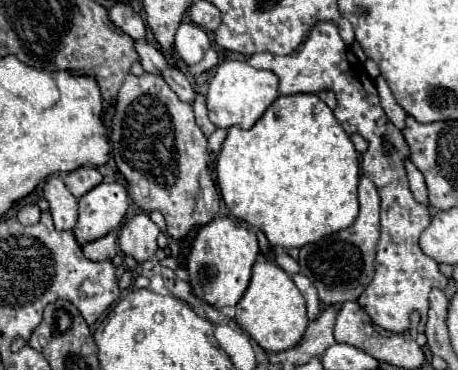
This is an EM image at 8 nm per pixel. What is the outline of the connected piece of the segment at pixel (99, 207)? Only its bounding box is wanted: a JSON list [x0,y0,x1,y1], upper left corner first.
[72,182,128,244]

